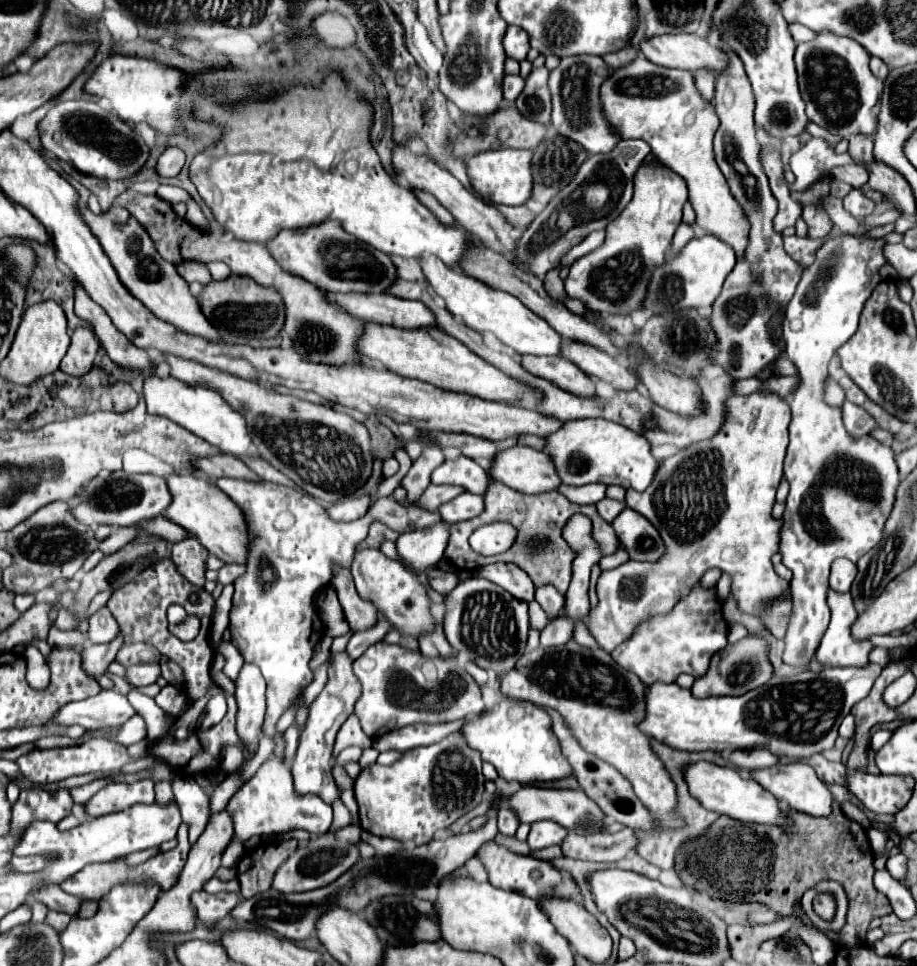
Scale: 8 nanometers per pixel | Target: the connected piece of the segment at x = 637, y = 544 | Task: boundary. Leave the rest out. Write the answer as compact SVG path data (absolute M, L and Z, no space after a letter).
M625 508L613 520L613 530L623 548L629 552L631 560L653 562L663 554L663 540L659 532L647 518L629 508Z

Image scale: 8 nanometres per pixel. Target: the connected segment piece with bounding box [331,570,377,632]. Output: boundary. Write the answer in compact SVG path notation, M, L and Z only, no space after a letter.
M335 570L335 578L331 578L331 584L337 590L345 618L353 632L361 632L361 630L373 628L377 624L375 606L371 606L371 602L363 602L363 598L359 598L349 570Z

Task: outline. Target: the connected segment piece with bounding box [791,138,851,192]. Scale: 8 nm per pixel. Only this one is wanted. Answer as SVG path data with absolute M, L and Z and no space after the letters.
M811 138L799 152L791 156L791 170L797 182L791 186L793 192L803 192L811 182L829 174L835 166L847 165L851 158L847 154L837 154L827 140Z

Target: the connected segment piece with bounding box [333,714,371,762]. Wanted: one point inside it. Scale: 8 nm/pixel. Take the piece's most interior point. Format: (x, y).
(350, 733)

